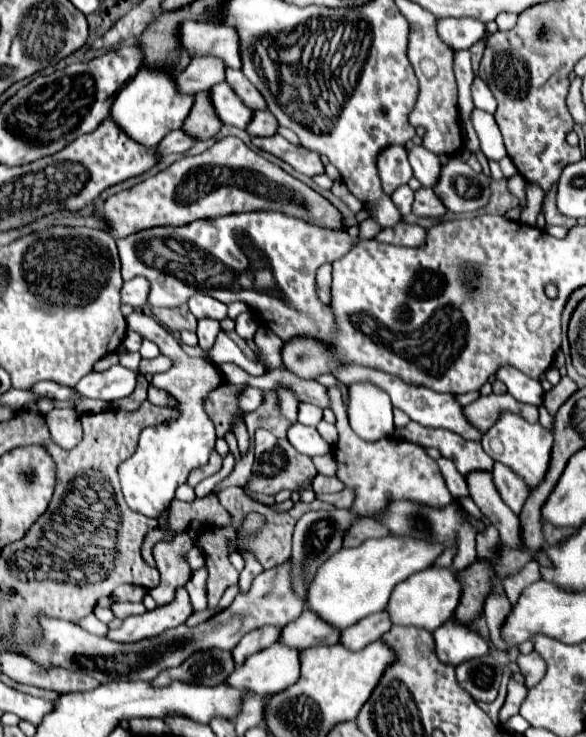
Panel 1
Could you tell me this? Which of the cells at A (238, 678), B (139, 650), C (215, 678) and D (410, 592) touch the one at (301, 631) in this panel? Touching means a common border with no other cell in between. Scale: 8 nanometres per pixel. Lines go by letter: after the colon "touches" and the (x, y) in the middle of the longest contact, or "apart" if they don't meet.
A: touches (285, 644)
B: touches (295, 619)
C: apart
D: apart

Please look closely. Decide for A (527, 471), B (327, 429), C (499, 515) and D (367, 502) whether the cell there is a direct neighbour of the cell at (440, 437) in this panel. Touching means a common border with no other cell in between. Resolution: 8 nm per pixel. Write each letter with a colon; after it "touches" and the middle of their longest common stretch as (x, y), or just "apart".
A: touches (486, 452)
B: apart
C: touches (479, 469)
D: touches (409, 441)

